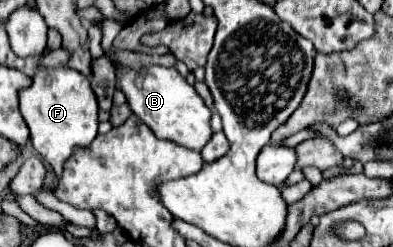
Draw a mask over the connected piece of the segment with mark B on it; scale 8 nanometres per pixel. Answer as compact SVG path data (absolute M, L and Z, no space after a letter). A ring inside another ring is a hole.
M121 62L113 64L115 64L117 88L125 94L131 112L139 116L139 120L143 120L157 138L177 142L197 152L207 144L207 140L211 138L211 128L209 128L211 110L205 106L205 102L195 92L195 88L175 68L143 66L135 70Z

